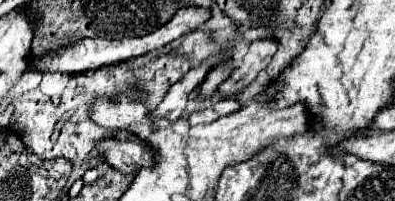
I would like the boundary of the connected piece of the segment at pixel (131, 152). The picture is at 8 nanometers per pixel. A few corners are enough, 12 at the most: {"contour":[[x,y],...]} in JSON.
{"contour":[[140,139],[96,145],[102,161],[122,173],[138,173],[152,157]]}

